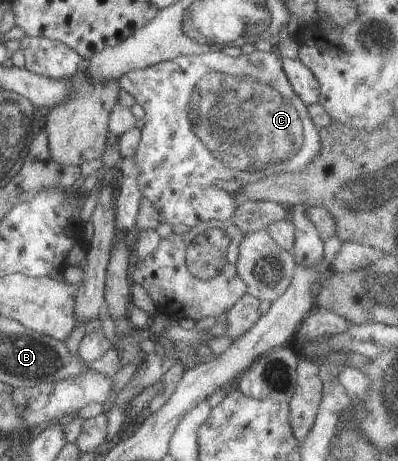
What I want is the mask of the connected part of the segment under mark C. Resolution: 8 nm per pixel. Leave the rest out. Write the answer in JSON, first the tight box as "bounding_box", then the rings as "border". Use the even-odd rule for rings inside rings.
{"bounding_box":[117,47,320,229],"border":[[[213,47],[212,50],[201,55],[180,55],[169,61],[162,61],[143,69],[127,72],[117,82],[118,88],[131,95],[135,99],[135,103],[145,111],[145,126],[141,128],[139,145],[131,157],[135,165],[133,170],[135,172],[134,176],[137,189],[157,212],[156,220],[160,224],[169,225],[170,227],[184,225],[191,229],[200,221],[230,221],[233,210],[237,206],[237,201],[229,193],[225,192],[225,190],[219,190],[215,182],[218,180],[234,180],[240,183],[255,182],[261,177],[272,176],[274,173],[298,171],[312,161],[318,154],[320,148],[319,130],[315,126],[312,126],[306,114],[306,106],[293,93],[291,86],[284,76],[279,58],[270,51],[253,51],[251,54],[241,54],[237,58],[232,58],[223,54],[220,47]]]}

